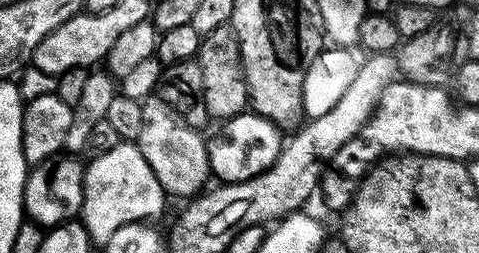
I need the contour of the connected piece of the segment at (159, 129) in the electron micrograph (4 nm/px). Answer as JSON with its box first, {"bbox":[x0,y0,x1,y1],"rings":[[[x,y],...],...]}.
{"bbox":[137,107,213,202],"rings":[[[160,107],[147,108],[137,138],[137,148],[141,155],[145,155],[145,163],[153,167],[153,175],[157,175],[159,184],[170,196],[172,193],[176,197],[176,202],[192,201],[211,188],[213,182],[203,162],[199,137],[166,110]]]}

